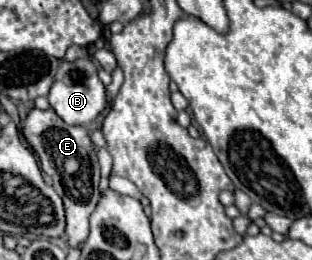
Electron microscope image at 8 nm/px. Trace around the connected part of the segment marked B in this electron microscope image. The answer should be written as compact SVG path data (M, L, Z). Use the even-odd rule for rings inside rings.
M78 58L74 62L60 60L56 76L54 76L54 86L48 92L48 102L66 124L90 126L94 118L106 108L106 92L98 78L94 62L90 58Z

